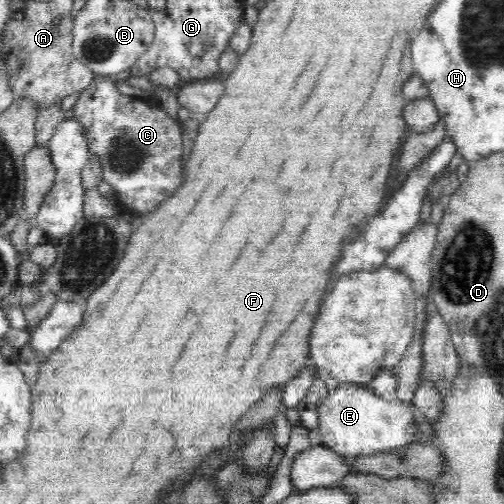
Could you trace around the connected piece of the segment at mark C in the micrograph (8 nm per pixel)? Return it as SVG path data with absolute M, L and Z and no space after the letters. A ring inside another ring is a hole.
M96 77L85 88L74 104L73 118L85 127L89 139L89 154L100 161L102 178L114 189L112 201L122 205L130 214L146 216L166 200L182 184L182 131L181 125L158 106L150 106L141 99L135 99L118 91L118 84L109 77Z

